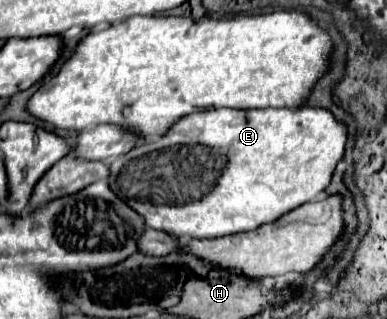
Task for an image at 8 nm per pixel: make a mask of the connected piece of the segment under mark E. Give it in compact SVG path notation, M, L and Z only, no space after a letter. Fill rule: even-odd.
M266 107L266 109L214 109L214 111L206 111L206 113L192 113L190 117L184 117L182 121L178 121L178 125L174 125L172 135L164 135L154 143L144 143L140 145L140 149L134 149L132 153L126 153L118 159L114 159L110 163L110 187L118 193L118 197L122 197L126 203L132 205L132 209L138 209L138 213L142 213L142 217L146 219L146 225L152 229L160 229L166 231L170 235L176 235L180 239L206 239L206 237L224 237L224 235L232 235L232 233L242 233L242 231L254 231L264 223L272 223L278 217L282 217L282 213L288 213L290 209L296 209L298 205L304 205L306 201L314 201L318 199L326 187L332 181L334 175L334 167L342 161L344 157L344 149L348 143L348 127L338 121L334 117L332 111L322 109L322 107L298 107L298 109L274 109L274 107Z

